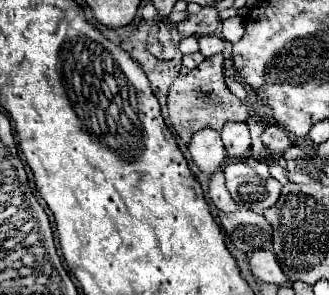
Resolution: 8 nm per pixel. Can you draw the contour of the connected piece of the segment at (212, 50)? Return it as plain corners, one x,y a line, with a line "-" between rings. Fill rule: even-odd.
218,34
202,36
198,42
200,42
200,52
202,52
206,58
212,56
212,54
216,54
216,52
224,52
224,48
226,48
226,42
224,42

